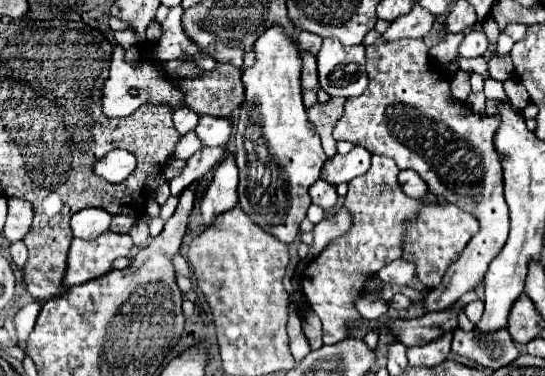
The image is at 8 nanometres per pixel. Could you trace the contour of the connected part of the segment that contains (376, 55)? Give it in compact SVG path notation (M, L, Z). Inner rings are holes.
M396 39L376 43L366 47L366 71L368 71L368 87L360 97L350 97L344 103L344 115L336 121L332 137L336 141L354 141L362 147L368 147L372 153L388 155L396 161L400 169L414 169L428 185L428 189L444 197L444 201L458 205L460 209L472 213L480 221L480 231L468 241L460 257L448 267L442 277L442 283L436 289L430 289L424 307L428 311L448 309L456 299L464 293L472 291L480 279L484 279L484 271L488 271L488 263L500 253L508 239L508 205L504 201L504 169L502 157L496 151L494 135L500 127L500 117L476 115L468 105L458 103L450 93L448 73L436 65L430 55L424 39Z

